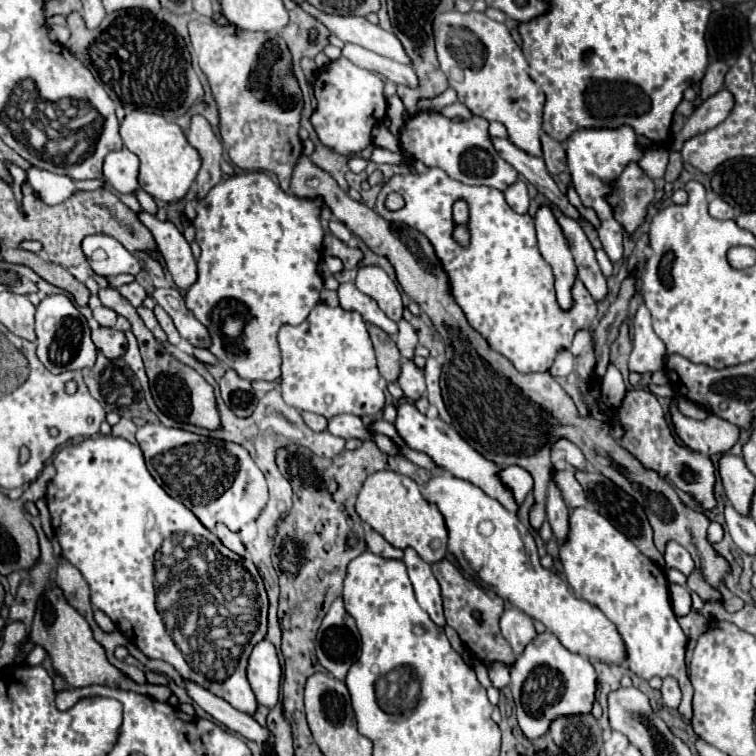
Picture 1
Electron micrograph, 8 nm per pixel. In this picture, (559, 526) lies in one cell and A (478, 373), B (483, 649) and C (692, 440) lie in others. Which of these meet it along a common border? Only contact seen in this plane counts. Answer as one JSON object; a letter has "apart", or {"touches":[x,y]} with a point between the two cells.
{"A":{"touches":[546,498]},"B":"apart","C":"apart"}

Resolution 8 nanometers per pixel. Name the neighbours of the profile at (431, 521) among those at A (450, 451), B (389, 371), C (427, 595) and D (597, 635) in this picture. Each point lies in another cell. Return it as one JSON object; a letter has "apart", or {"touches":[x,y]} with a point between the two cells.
{"A":"apart","B":"apart","C":{"touches":[418,554]},"D":{"touches":[438,510]}}

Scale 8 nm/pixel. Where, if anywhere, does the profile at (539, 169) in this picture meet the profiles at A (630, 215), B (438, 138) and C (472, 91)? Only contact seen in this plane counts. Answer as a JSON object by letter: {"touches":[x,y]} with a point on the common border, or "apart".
{"A":"apart","B":{"touches":[504,159]},"C":{"touches":[522,149]}}

